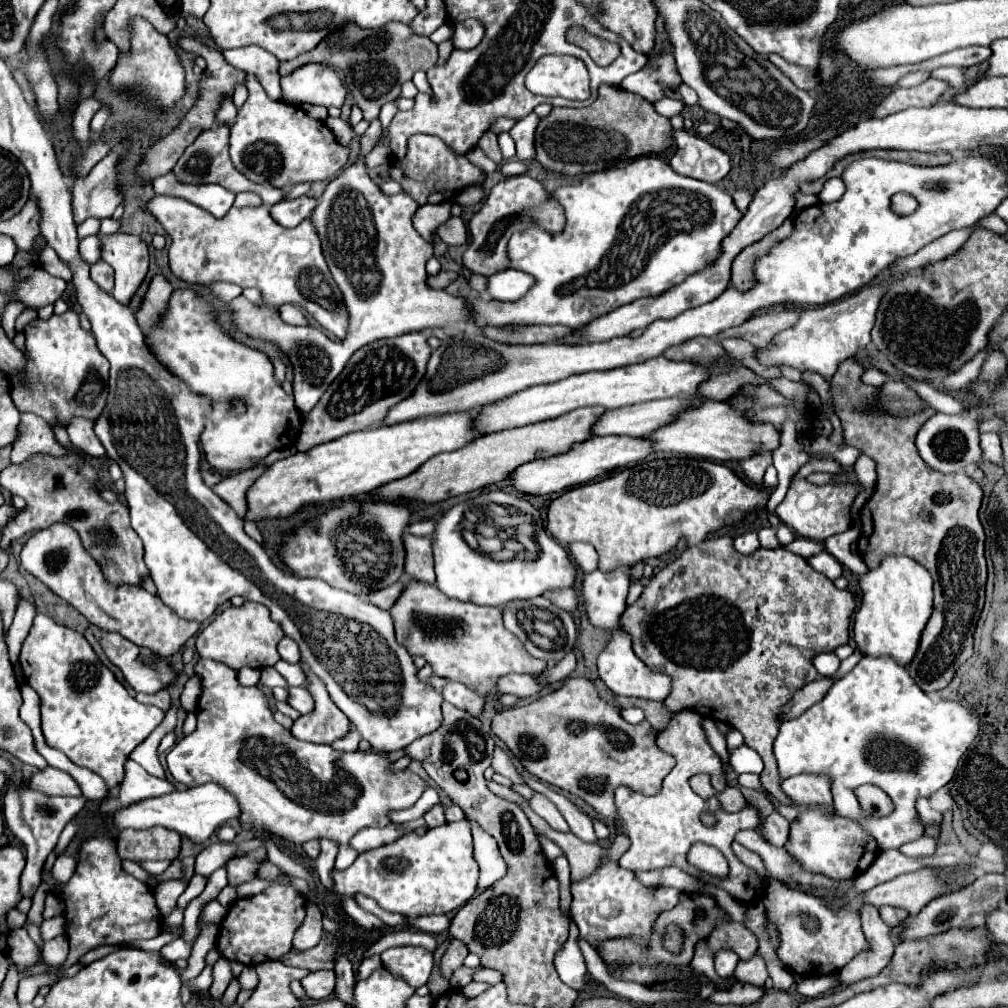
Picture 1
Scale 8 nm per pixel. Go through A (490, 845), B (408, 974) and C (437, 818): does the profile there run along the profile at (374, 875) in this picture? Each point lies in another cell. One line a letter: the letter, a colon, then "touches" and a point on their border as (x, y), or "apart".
A: touches (473, 852)
B: apart
C: touches (437, 825)

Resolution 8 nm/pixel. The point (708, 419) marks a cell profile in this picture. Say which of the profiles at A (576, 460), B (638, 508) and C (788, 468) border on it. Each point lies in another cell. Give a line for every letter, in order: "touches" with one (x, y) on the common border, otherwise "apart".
A: touches (652, 445)
B: touches (688, 456)
C: touches (779, 443)

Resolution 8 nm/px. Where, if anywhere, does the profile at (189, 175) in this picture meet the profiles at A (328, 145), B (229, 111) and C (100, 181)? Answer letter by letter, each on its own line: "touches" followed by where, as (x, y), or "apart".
A: touches (243, 173)
B: touches (222, 122)
C: apart

